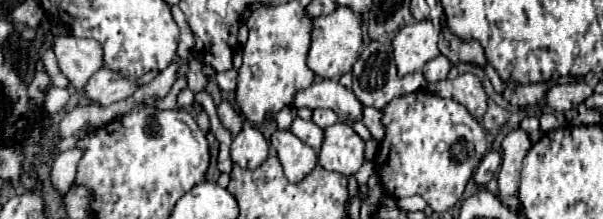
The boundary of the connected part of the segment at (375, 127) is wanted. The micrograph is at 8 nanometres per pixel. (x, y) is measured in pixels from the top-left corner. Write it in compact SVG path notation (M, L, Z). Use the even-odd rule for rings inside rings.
M365 107L365 109L363 109L363 123L369 127L373 139L377 139L377 141L381 141L383 135L385 135L381 117L383 117L383 113L381 113L379 109L373 109L373 107Z

